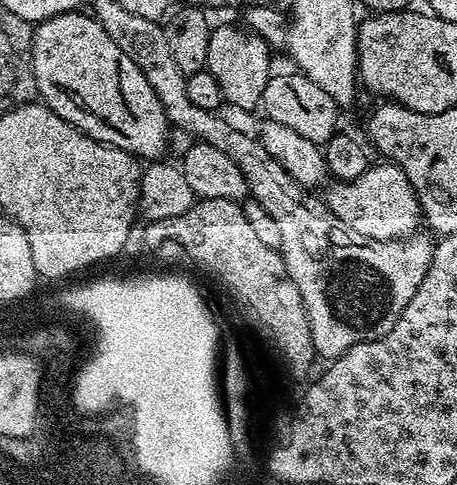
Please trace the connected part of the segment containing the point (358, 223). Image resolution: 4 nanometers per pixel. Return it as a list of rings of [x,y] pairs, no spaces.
[[[368,165],[366,172],[352,182],[332,181],[325,205],[337,220],[341,220],[341,224],[349,224],[349,228],[353,228],[353,232],[361,232],[361,236],[377,241],[403,239],[420,229],[419,197],[400,166],[383,165],[387,166]]]

